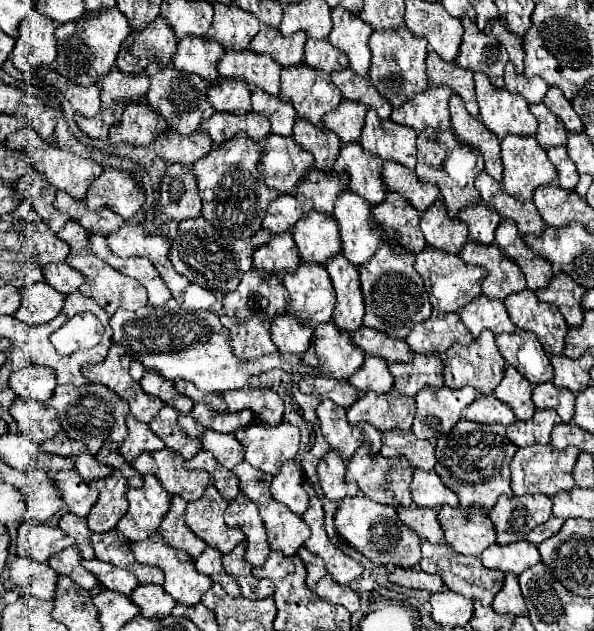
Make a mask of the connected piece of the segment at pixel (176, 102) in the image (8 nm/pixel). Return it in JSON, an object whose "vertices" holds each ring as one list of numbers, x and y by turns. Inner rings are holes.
{"vertices":[[148,66,146,74,150,78,146,104,168,122,170,130,174,130,182,136,194,134,200,128,200,124,214,114,214,110,206,98,206,90,208,90,206,82,200,76,180,74,172,66,168,66,168,70,156,70,156,66]]}

